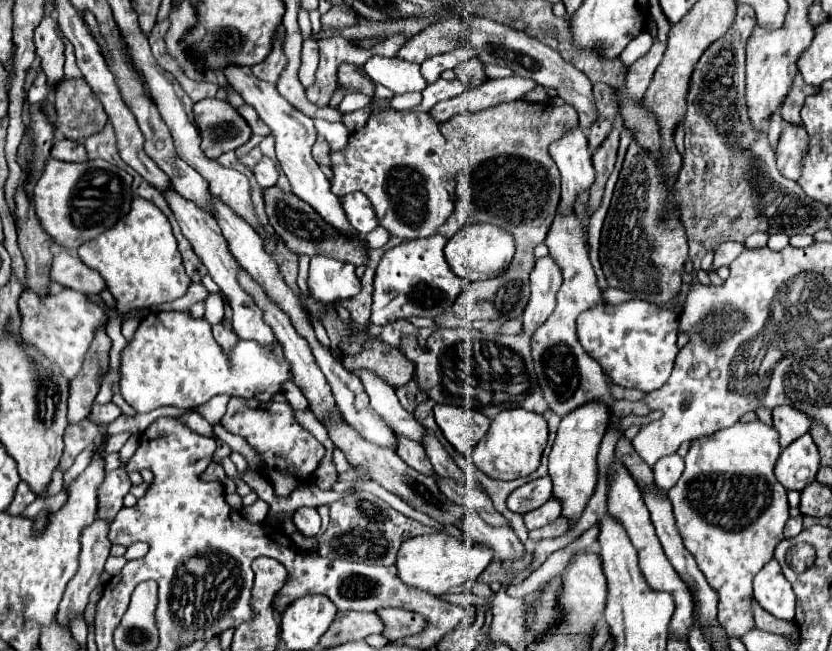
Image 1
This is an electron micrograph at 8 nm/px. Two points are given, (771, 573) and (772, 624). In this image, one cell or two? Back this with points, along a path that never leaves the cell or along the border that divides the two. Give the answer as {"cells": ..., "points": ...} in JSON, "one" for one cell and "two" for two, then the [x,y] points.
{"cells":"two","points":[[753,597],[765,611],[774,615],[777,619],[794,621]]}

